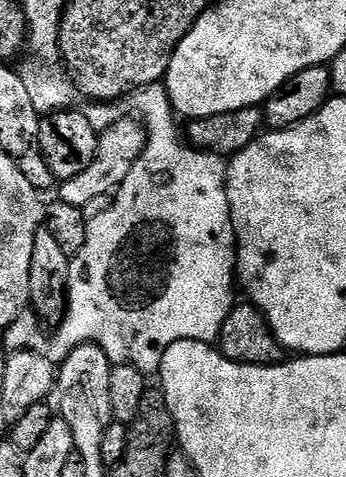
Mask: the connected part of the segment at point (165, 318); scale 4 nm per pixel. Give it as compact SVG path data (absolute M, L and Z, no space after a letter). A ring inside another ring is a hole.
M163 85L146 86L143 90L135 91L135 98L137 110L135 113L144 129L148 131L148 142L145 143L144 151L138 156L134 168L130 168L130 176L126 176L126 180L116 191L109 210L102 212L100 216L88 222L86 244L82 244L82 248L69 264L67 310L58 329L53 333L57 334L48 342L46 354L53 360L63 360L74 348L83 346L85 342L92 342L106 354L112 363L133 366L142 371L145 376L152 376L159 371L162 356L166 352L166 348L170 348L170 344L174 344L178 340L198 340L212 344L219 339L222 324L226 320L226 316L230 316L234 305L232 282L234 286L234 279L236 278L236 233L228 203L225 159L219 154L199 150L185 141L182 137L181 127L176 127L177 119L174 117L172 101L168 99L168 91Z

